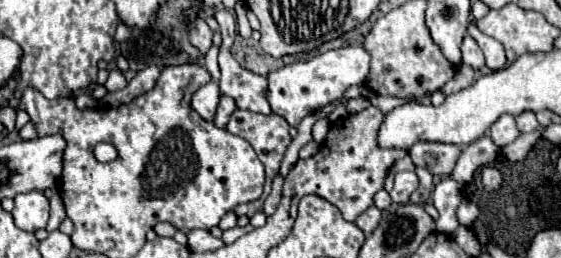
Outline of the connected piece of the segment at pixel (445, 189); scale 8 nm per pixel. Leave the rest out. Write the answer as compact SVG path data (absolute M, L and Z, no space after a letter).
M449 176L441 180L441 184L435 186L433 190L433 206L439 212L437 218L437 230L445 232L445 234L453 234L459 226L457 218L455 218L455 210L461 202L461 184L453 182Z

